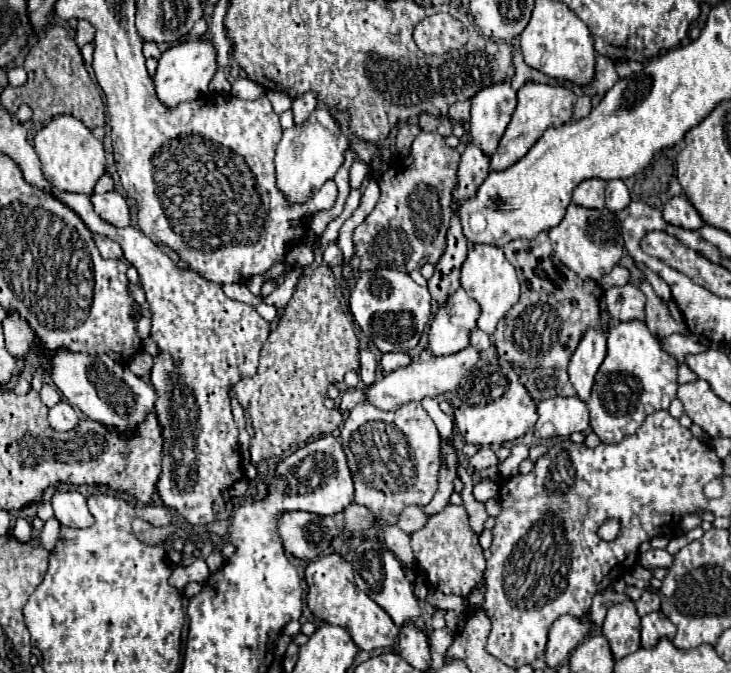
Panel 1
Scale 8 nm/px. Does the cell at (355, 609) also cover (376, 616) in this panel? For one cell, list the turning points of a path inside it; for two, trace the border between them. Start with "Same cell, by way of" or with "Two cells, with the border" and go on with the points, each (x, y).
Same cell, by way of (367, 608)

